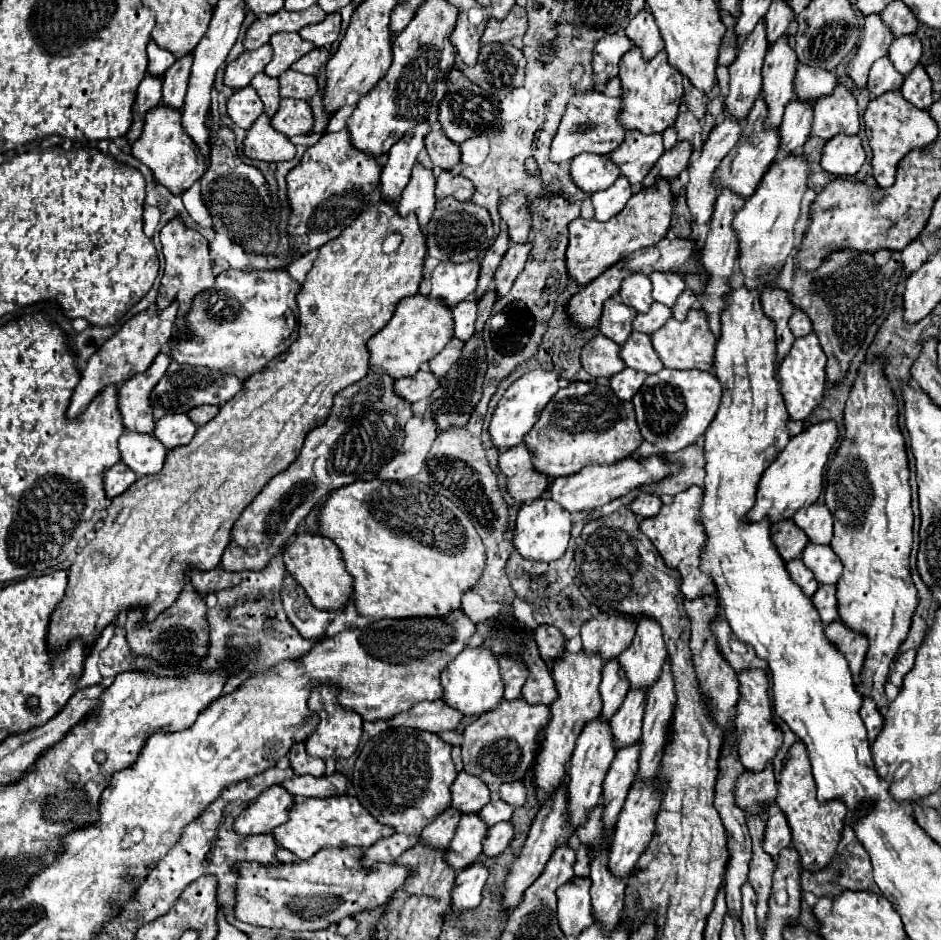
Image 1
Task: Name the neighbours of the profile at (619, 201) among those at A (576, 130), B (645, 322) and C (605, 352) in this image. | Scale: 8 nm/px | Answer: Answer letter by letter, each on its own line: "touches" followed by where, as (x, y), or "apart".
A: apart
B: apart
C: apart

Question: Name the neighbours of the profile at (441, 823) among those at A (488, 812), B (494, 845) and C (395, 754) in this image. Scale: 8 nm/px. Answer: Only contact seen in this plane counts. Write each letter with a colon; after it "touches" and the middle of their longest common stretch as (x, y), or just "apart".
A: apart
B: apart
C: touches (435, 818)

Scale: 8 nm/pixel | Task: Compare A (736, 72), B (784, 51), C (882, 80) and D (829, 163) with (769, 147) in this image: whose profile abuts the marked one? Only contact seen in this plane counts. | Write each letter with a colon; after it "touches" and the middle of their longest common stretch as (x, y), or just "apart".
A: touches (751, 108)
B: touches (766, 115)
C: apart
D: apart

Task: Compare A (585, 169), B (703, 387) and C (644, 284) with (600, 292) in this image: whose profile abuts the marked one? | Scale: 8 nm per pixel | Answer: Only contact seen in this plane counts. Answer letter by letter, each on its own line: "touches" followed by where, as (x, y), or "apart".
A: apart
B: apart
C: touches (620, 283)

